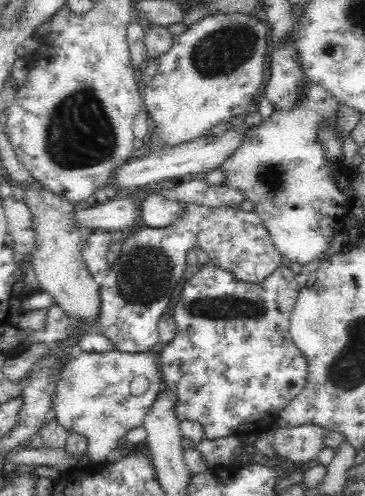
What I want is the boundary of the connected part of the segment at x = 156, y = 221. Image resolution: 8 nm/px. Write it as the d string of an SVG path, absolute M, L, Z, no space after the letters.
M154 193L150 196L142 194L140 200L140 220L146 227L162 230L174 224L184 212L182 204L174 201L167 194Z

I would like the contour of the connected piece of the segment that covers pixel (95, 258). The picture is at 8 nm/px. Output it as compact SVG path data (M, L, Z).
M93 230L85 234L81 256L92 276L109 270L108 250L114 239L119 238L119 235L111 231Z

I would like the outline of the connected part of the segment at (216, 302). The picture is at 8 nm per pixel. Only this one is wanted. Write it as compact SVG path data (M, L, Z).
M211 263L188 272L173 305L176 334L158 354L164 387L176 395L174 410L179 421L199 422L208 440L240 437L238 432L248 424L260 424L266 412L280 414L302 392L308 378L308 361L294 344L290 332L290 316L298 294L296 276L284 265L260 283L238 280L232 272Z

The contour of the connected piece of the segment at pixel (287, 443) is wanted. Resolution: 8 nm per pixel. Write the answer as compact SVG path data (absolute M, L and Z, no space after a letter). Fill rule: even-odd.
M302 424L292 428L279 427L273 432L272 447L275 456L288 458L294 463L301 464L317 458L324 448L326 427L315 424Z

